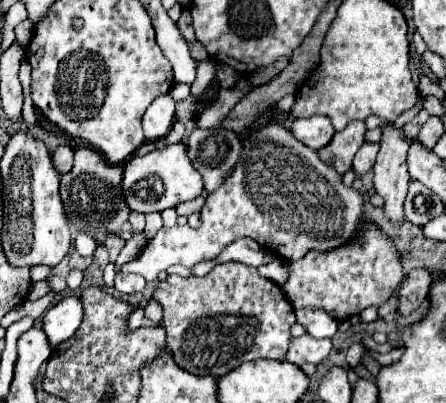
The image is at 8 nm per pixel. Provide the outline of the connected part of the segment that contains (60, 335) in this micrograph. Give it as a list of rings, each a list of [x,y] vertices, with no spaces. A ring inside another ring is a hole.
[[[75,296],[63,298],[61,302],[57,302],[53,308],[45,312],[43,332],[49,340],[51,350],[57,350],[61,342],[67,342],[67,338],[75,334],[75,330],[81,324],[81,318],[83,318],[83,306],[81,300]]]

